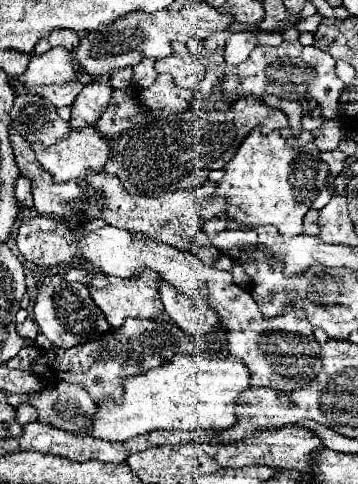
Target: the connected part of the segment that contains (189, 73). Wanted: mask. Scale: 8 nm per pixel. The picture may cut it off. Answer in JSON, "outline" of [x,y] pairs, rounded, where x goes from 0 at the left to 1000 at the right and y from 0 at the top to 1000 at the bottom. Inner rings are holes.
{"outline":[[[486,91],[480,112],[469,120],[436,124],[436,149],[480,153],[492,174],[508,182],[547,182],[559,169],[547,128],[514,91]]]}

